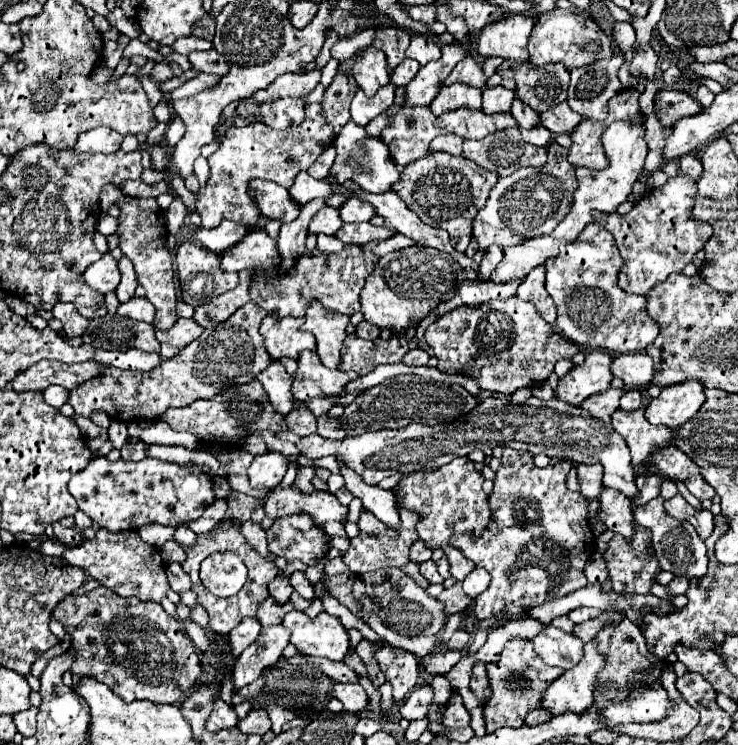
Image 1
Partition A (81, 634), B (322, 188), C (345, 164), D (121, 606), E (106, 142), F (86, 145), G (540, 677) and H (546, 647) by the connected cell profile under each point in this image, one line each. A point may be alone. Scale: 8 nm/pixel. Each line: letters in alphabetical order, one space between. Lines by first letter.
A D
B
C
E F
G
H

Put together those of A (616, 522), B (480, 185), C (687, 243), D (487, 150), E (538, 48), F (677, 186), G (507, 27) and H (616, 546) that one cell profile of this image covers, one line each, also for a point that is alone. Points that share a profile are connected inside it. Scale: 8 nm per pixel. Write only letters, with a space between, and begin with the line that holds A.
A
B
C F
D
E
G
H

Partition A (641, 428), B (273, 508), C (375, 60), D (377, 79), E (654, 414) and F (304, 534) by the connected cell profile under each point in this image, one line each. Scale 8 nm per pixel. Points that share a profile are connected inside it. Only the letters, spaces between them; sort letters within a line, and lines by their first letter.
A
B
C D
E
F

